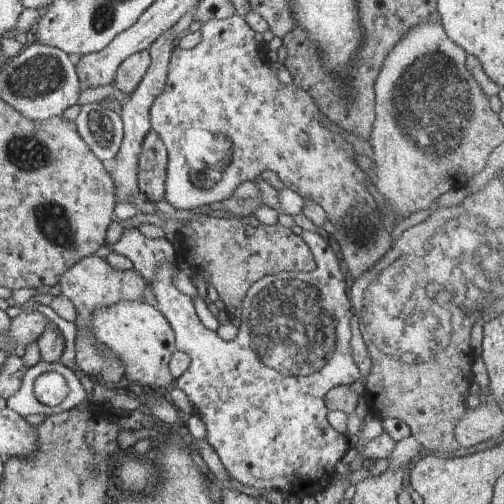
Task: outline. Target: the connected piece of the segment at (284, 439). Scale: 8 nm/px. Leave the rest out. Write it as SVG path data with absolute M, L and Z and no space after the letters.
M302 230L300 238L304 240L304 244L314 252L314 264L316 268L312 272L298 272L298 270L288 270L288 273L268 274L265 278L260 278L248 288L244 294L243 302L241 303L241 320L242 324L239 328L239 333L232 341L225 342L217 335L216 331L208 330L202 322L200 322L193 300L185 296L174 286L174 274L176 274L176 266L172 262L162 262L158 266L156 278L149 285L152 293L157 301L157 310L168 320L173 332L175 333L175 346L178 351L186 353L192 360L188 370L182 374L176 381L175 386L186 393L186 396L192 402L195 415L200 417L200 420L206 425L208 431L208 443L216 451L216 454L221 459L222 464L231 478L236 478L242 484L253 486L258 489L276 488L280 492L288 492L294 494L294 497L302 499L304 496L314 496L320 489L324 489L333 478L335 466L339 461L343 461L352 455L347 437L339 434L330 426L327 420L329 411L324 402L325 395L334 388L341 385L349 385L355 383L361 378L360 370L356 366L352 358L352 350L350 350L350 340L352 337L350 329L350 320L352 314L352 304L348 300L346 289L346 274L341 268L340 259L336 266L336 254L328 248L326 240L316 232L308 232Z

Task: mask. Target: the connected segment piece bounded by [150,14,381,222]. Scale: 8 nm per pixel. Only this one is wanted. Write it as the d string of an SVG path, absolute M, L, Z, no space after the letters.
M235 14L231 18L223 20L208 20L199 25L195 25L201 32L202 41L196 44L191 50L174 48L171 53L168 64L168 77L162 94L156 98L150 112L151 130L155 131L160 140L164 142L168 153L168 167L166 168L166 180L164 180L164 197L176 210L193 210L203 205L226 200L232 196L232 192L243 182L253 181L258 176L261 176L264 170L274 171L284 186L290 190L294 190L300 194L302 198L310 198L316 204L322 207L327 215L328 220L337 222L340 218L345 218L348 210L356 204L362 202L369 206L370 211L381 211L377 208L376 200L372 198L372 194L366 188L369 176L362 172L358 165L354 163L355 153L352 146L332 130L322 126L322 118L325 114L318 108L316 102L313 102L312 97L306 90L298 88L298 86L282 84L278 80L278 71L276 68L271 68L267 58L257 50L256 42L254 42L254 30L248 26L248 22L244 22L244 15Z

